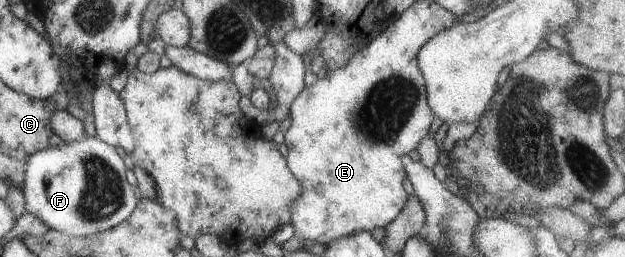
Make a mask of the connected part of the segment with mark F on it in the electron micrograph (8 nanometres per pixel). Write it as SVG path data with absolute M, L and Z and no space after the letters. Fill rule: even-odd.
M85 137L81 141L61 146L47 147L29 156L25 170L22 192L26 199L26 212L41 218L49 228L59 230L67 236L87 238L90 235L110 230L125 221L137 207L135 187L129 184L125 173L129 162L121 158L117 149L99 138Z

